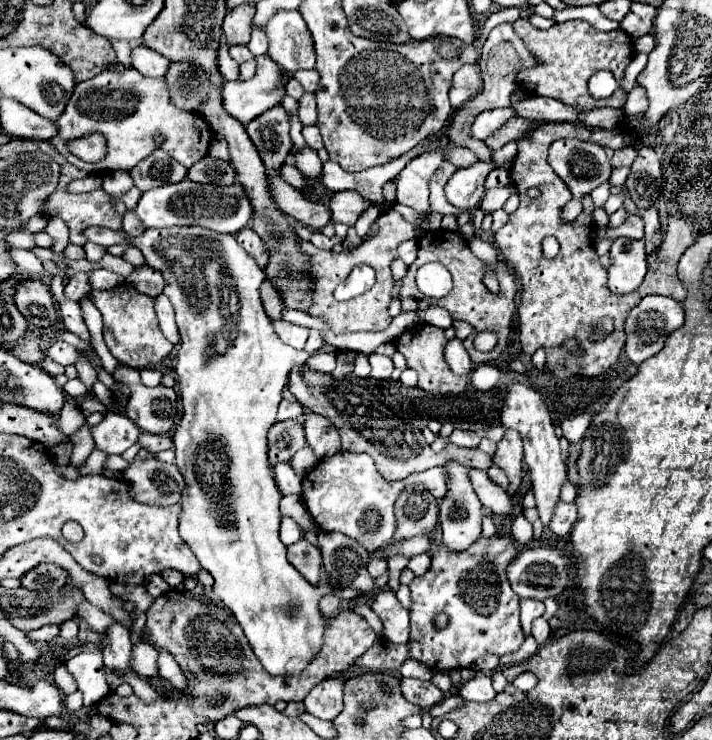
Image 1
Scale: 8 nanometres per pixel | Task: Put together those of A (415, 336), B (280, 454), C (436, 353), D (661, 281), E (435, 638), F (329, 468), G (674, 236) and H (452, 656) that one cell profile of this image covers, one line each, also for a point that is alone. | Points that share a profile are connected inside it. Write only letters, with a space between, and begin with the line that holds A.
A C
B
D G
E H
F

